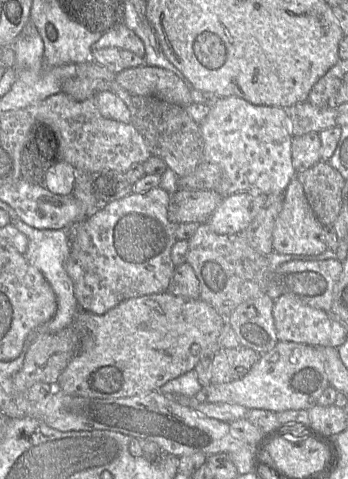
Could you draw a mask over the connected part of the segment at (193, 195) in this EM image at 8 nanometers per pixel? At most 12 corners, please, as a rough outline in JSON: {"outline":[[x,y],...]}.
{"outline":[[178,189],[170,218],[206,222],[223,196],[214,189]]}

